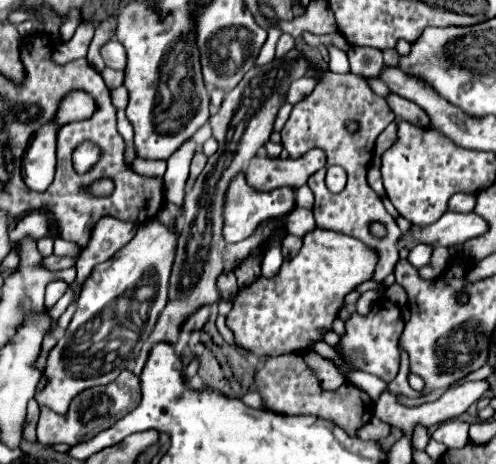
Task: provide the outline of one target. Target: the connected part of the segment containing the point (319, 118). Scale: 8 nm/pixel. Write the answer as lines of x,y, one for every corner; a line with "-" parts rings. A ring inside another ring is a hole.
326,71
316,89
302,99
300,103
294,105
290,119
286,121
284,129
282,129
282,145
288,151
288,155
292,159
304,155
308,149
312,147
320,147
326,153
326,167
322,167
318,173
314,173
308,179
308,185
316,197
314,203
314,219
318,227
324,229
332,229
332,231
342,231
346,235
352,235
360,241
364,241
366,245
374,247
380,251
380,261
376,267
376,281
384,281
396,261
398,261
398,251
396,251
396,243
402,235
402,231
398,229
396,221
392,215
388,215
388,211
382,205
382,199
374,193
374,189
368,185
366,181
366,173
368,167
372,165
374,159
374,141
376,137
394,121
394,113
390,109
390,105
384,101
384,97
378,97
370,85
354,75
354,73
346,73
346,75
336,75
332,71
-
350,123
358,123
356,131
348,131
-
332,165
340,165
348,171
348,185
342,193
330,193
326,183
324,183
324,175
326,169
-
372,223
382,223
386,229
386,235
382,239
374,237
370,231

